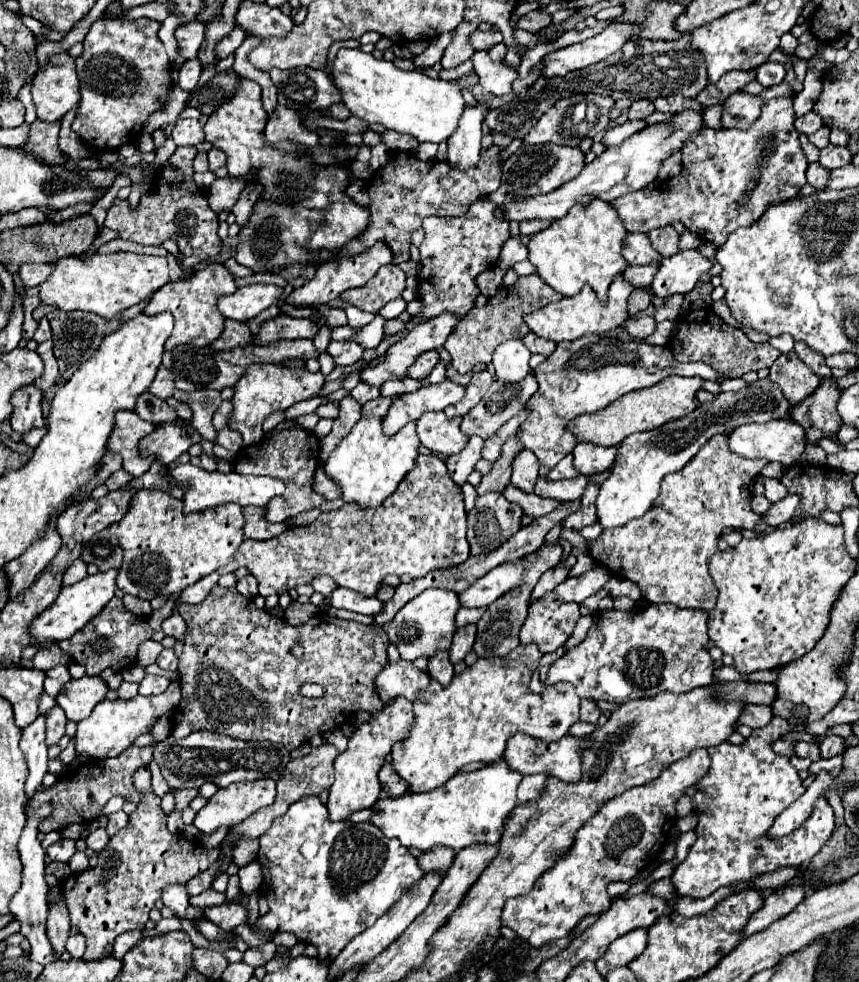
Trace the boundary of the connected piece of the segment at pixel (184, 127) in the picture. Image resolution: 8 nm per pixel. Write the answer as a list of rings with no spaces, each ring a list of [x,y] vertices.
[[[180,120],[172,130],[172,140],[176,146],[196,146],[204,140],[204,130],[198,120]]]

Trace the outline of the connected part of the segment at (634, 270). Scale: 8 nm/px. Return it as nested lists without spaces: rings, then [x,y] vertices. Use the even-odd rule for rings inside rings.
[[[658,264],[628,266],[628,270],[624,272],[624,278],[626,278],[634,288],[650,288],[656,270],[658,270]]]

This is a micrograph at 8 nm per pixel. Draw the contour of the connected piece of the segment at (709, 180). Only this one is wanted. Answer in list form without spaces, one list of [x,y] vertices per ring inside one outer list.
[[[774,98],[766,102],[760,118],[748,130],[726,130],[726,128],[702,130],[702,134],[696,134],[688,142],[684,142],[682,166],[684,168],[678,176],[666,180],[658,188],[654,190],[644,188],[634,194],[622,196],[614,200],[612,206],[624,220],[624,226],[628,232],[648,234],[654,228],[664,228],[664,226],[682,222],[686,230],[698,234],[702,240],[708,240],[714,246],[722,246],[728,234],[732,234],[742,226],[754,224],[770,204],[794,198],[800,192],[800,188],[806,184],[808,162],[804,158],[798,132],[794,128],[792,100]]]

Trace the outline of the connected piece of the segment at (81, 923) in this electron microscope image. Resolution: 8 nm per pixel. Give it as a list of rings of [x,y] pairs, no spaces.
[[[148,766],[136,770],[134,784],[144,792],[144,798],[130,814],[128,826],[110,838],[94,868],[72,874],[62,884],[70,924],[86,936],[86,950],[82,957],[85,961],[100,960],[112,954],[112,944],[122,932],[142,930],[148,922],[148,912],[162,894],[162,888],[172,882],[188,882],[212,866],[220,852],[220,848],[208,852],[198,840],[186,840],[184,836],[168,832],[166,816],[160,810],[160,798],[150,788]]]

